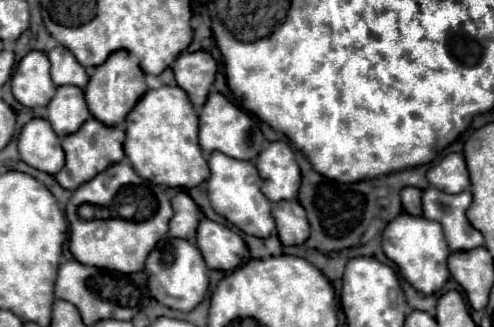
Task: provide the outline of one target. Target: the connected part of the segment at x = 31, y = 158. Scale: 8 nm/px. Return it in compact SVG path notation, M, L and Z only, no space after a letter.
M31 119L19 135L19 155L21 159L45 173L59 173L65 165L65 153L61 149L59 137L47 119Z

